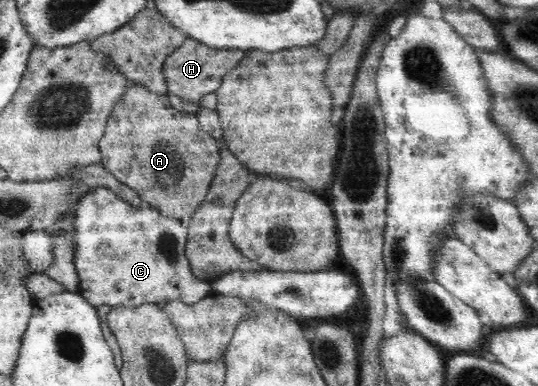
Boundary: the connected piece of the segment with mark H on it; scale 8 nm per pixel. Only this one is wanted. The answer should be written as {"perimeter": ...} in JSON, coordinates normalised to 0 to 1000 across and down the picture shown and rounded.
{"perimeter":[[[348,96],[303,163],[303,197],[310,212],[312,238],[338,259],[372,269],[381,246],[409,228],[418,192],[437,179],[452,148],[454,132],[448,127],[400,127]]]}

